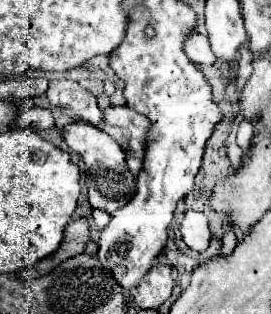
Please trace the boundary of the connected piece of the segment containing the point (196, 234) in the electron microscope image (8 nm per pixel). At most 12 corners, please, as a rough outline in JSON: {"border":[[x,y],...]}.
{"border":[[186,211],[180,225],[188,249],[206,251],[210,243],[204,213]]}

